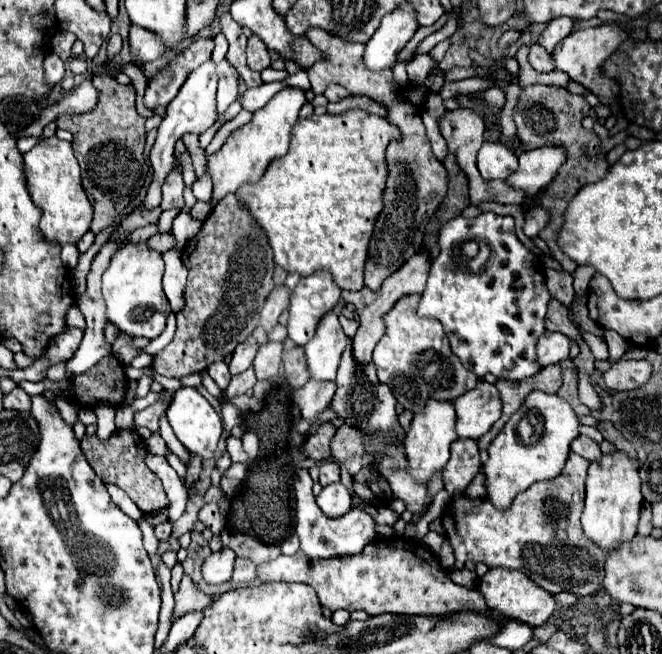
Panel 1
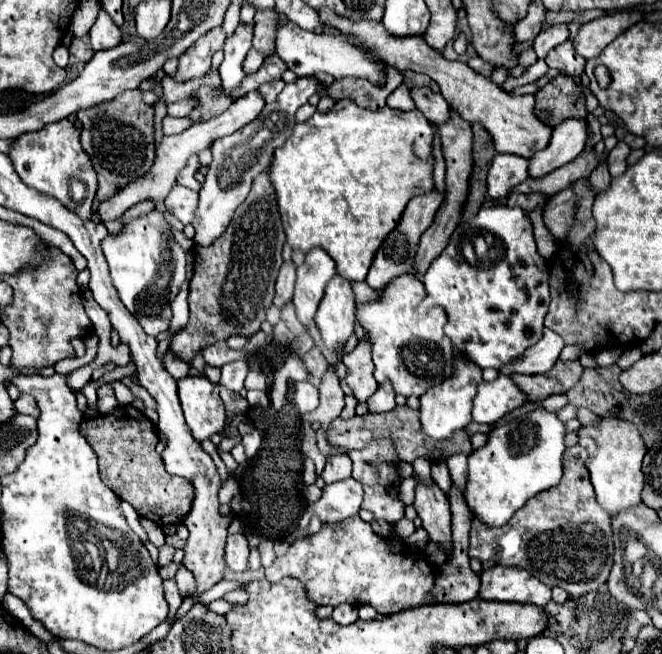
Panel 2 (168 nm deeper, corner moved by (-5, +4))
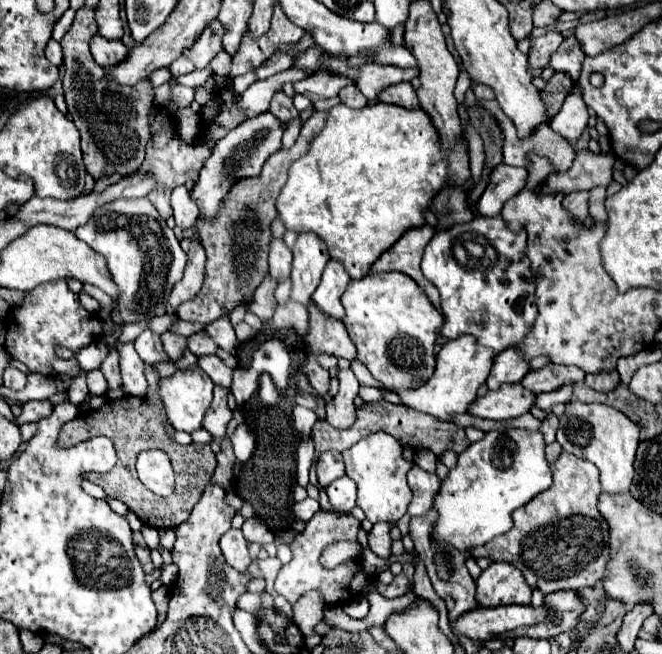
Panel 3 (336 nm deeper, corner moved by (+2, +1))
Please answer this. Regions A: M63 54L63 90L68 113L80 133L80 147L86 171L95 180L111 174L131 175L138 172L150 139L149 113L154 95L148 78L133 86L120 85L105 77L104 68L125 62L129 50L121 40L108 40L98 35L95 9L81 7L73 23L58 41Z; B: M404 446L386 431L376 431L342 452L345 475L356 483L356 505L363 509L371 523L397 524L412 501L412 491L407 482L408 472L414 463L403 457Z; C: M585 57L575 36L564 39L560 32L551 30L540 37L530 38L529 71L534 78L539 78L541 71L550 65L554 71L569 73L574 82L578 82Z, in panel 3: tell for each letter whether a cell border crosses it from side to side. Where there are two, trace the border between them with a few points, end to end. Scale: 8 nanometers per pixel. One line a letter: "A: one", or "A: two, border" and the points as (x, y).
A: two, border (97, 34), (91, 38), (89, 50), (94, 60), (103, 68)
B: one
C: two, border (564, 39), (549, 57), (550, 64)

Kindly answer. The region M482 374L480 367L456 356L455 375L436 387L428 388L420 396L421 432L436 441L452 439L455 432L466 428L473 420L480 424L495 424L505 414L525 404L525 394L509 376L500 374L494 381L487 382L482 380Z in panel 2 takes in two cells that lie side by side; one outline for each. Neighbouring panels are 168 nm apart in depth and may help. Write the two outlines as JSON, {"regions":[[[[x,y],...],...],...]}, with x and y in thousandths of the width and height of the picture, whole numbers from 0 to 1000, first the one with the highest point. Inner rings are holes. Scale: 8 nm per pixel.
{"regions":[[[[689,544],[687,573],[659,592],[647,593],[645,599],[634,606],[636,661],[648,671],[668,674],[683,671],[687,661],[704,654],[715,644],[711,636],[715,612],[721,601],[721,590],[728,584],[728,572],[725,561],[705,549]]],[[[755,572],[746,583],[728,581],[715,612],[713,642],[725,648],[748,648],[793,615],[793,602],[773,586],[769,575]]]]}

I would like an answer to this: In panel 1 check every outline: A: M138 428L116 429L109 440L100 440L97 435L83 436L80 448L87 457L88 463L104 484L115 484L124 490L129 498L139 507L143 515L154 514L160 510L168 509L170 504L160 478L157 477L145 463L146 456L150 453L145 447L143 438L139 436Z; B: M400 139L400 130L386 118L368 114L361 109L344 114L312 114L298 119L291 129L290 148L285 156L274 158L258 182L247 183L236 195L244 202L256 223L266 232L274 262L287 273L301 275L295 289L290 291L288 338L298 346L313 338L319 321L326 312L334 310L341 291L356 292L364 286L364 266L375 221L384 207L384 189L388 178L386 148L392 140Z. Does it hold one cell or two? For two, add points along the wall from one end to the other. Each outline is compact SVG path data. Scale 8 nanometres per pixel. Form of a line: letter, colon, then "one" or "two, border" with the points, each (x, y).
A: one
B: two, border (302, 277), (315, 270), (327, 270), (331, 274), (331, 279), (341, 290)

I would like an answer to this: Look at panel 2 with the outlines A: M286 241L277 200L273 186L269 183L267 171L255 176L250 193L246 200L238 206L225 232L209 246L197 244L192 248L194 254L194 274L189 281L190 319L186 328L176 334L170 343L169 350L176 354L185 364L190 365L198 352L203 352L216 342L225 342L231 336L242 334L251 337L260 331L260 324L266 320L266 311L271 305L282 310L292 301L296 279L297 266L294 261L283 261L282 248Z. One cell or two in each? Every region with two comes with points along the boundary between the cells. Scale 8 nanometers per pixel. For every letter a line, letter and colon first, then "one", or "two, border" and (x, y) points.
A: two, border (283, 261), (275, 279), (272, 304)

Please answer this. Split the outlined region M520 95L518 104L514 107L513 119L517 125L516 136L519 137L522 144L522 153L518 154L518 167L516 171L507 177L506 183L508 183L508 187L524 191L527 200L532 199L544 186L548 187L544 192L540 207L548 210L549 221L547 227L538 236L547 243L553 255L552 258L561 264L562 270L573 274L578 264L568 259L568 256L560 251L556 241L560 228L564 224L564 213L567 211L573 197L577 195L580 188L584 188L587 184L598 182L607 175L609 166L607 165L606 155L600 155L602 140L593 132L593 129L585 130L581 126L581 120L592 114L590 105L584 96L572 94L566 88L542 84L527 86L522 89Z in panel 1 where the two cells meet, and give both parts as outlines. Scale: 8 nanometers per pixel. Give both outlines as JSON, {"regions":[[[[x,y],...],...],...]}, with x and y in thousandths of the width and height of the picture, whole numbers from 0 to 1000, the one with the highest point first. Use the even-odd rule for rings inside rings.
{"regions":[[[[808,128],[789,136],[781,162],[776,165],[775,182],[781,191],[779,208],[789,220],[789,231],[807,229],[807,226],[822,225],[852,225],[856,240],[841,269],[822,294],[816,317],[828,321],[829,338],[826,347],[813,358],[820,365],[832,388],[849,413],[866,419],[873,404],[858,396],[846,384],[840,373],[846,349],[852,343],[852,326],[856,323],[866,301],[872,298],[876,287],[887,281],[894,281],[909,275],[917,268],[920,254],[917,252],[915,237],[906,237],[908,213],[896,197],[884,199],[879,182],[893,176],[891,161],[882,147],[864,144],[855,135]]],[[[852,225],[807,226],[782,235],[782,255],[764,274],[767,286],[792,292],[804,304],[822,284],[828,286],[855,246]]]]}

